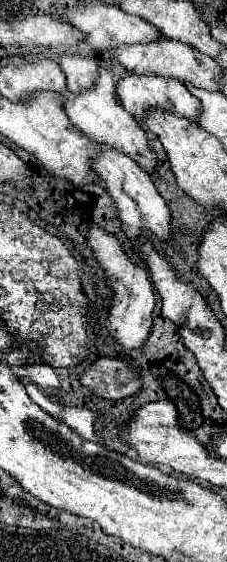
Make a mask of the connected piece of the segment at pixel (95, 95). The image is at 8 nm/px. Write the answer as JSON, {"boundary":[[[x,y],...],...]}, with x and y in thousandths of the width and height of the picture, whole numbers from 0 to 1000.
{"boundary":[[[441,123],[441,137],[432,137],[432,148],[414,151],[414,158],[379,162],[379,165],[308,165],[308,162],[282,162],[264,165],[282,173],[282,198],[300,205],[300,212],[361,233],[379,237],[388,244],[405,244],[405,251],[423,254],[449,254],[449,258],[485,258],[520,269],[537,269],[546,276],[581,279],[590,286],[608,286],[608,294],[678,311],[687,304],[687,269],[652,258],[652,244],[643,244],[643,233],[617,226],[617,219],[529,187],[529,176],[511,173],[511,155],[502,155],[502,141],[493,141],[493,130],[467,126],[467,123]]]}

